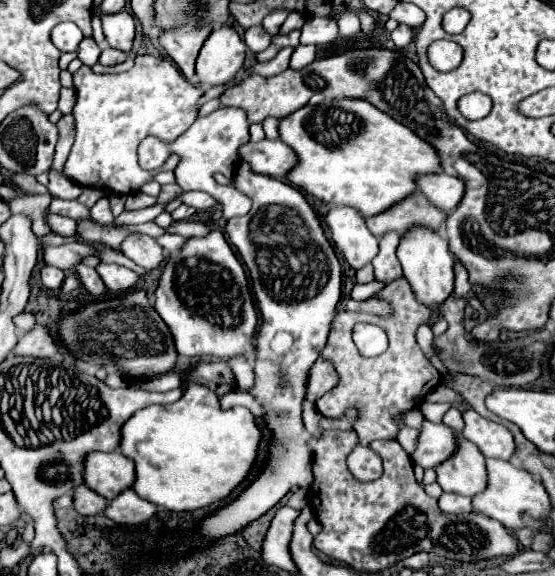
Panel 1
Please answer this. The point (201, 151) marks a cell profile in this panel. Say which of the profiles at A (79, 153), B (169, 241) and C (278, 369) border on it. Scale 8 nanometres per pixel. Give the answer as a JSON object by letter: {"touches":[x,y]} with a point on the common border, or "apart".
{"A":{"touches":[185,131]},"B":"apart","C":{"touches":[234,187]}}

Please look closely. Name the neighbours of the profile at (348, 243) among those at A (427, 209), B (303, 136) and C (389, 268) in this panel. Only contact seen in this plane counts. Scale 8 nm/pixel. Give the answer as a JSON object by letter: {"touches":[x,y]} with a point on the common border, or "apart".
{"A":{"touches":[370,230]},"B":{"touches":[352,207]},"C":{"touches":[378,250]}}

